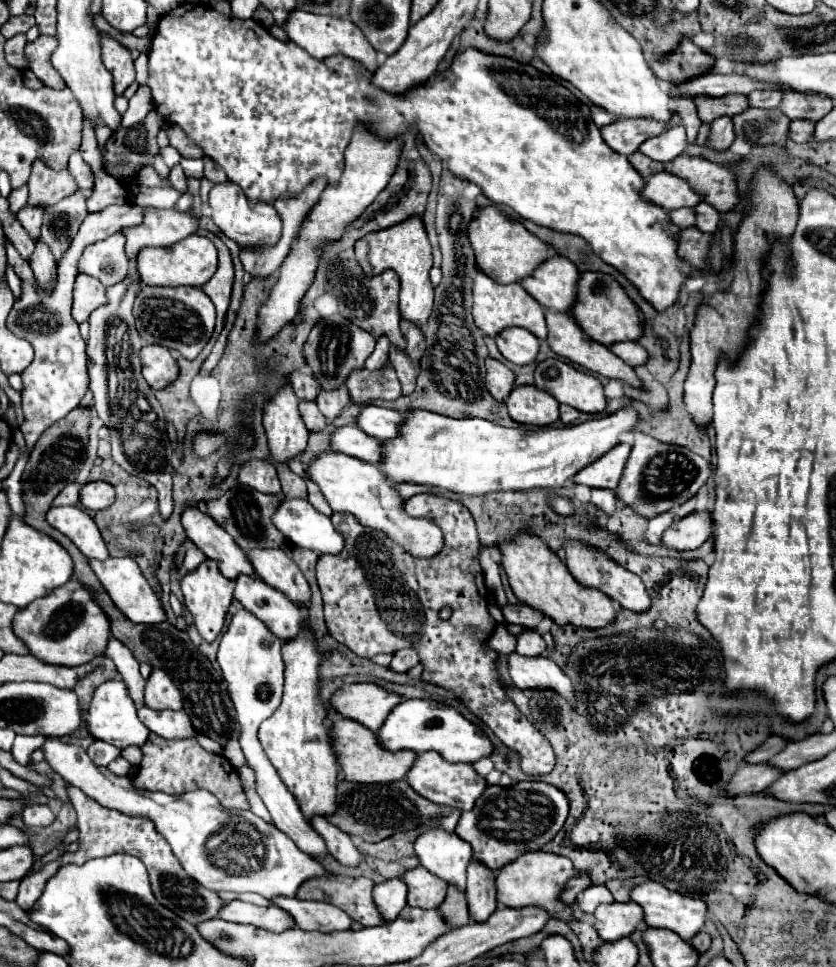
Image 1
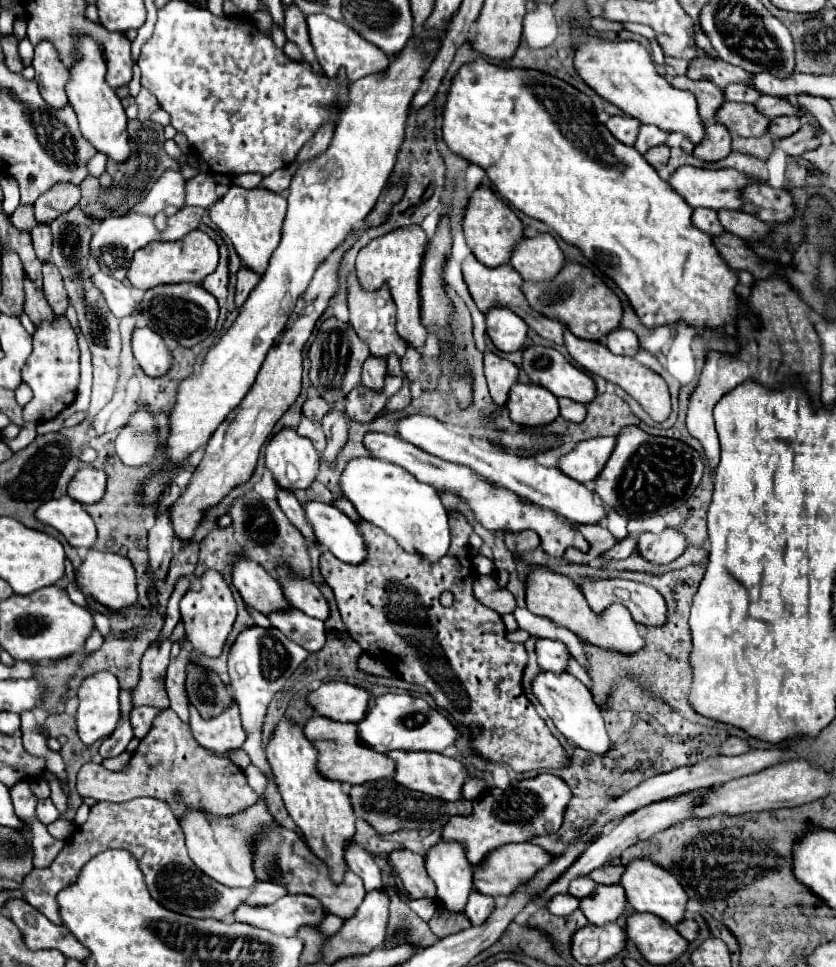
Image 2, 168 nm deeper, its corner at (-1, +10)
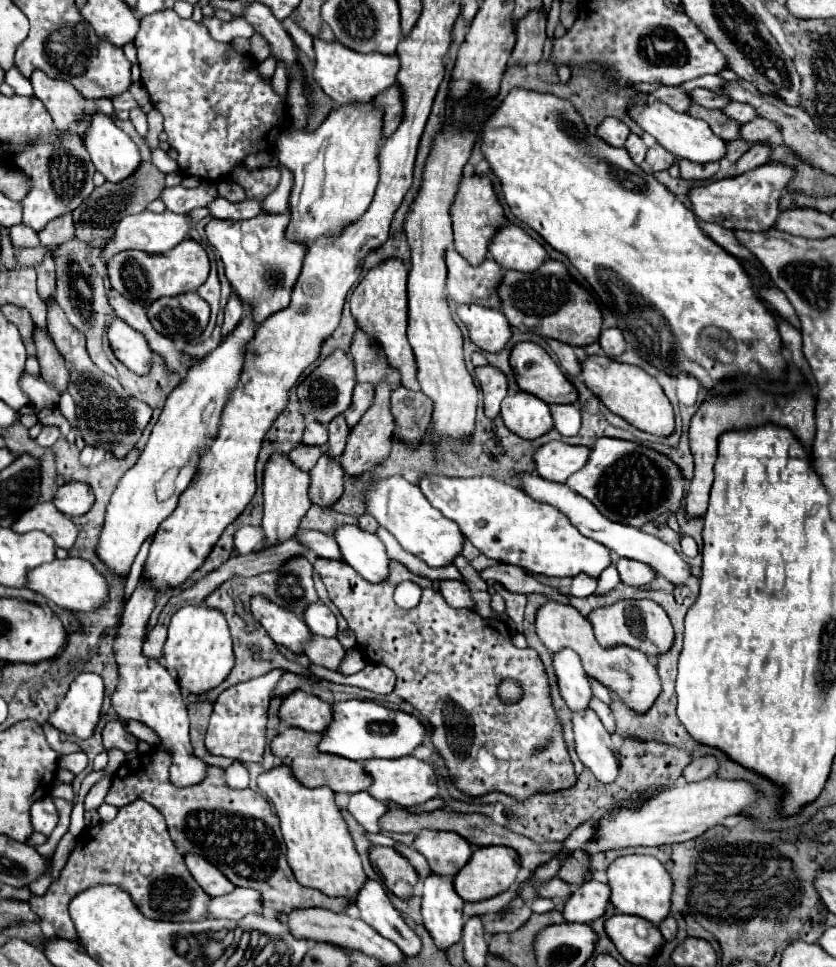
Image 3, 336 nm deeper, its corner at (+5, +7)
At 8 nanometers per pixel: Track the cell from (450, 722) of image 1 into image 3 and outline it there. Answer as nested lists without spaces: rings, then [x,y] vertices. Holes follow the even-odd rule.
[[[347,700],[335,702],[335,720],[323,732],[319,750],[337,754],[349,760],[369,760],[369,758],[403,758],[411,756],[417,746],[423,744],[427,734],[425,724],[407,712],[389,710],[371,700]]]

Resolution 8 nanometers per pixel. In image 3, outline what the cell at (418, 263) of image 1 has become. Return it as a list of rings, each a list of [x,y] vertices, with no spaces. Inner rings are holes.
[[[389,258],[373,266],[351,294],[351,314],[357,320],[357,324],[371,336],[371,340],[381,346],[389,364],[401,370],[403,386],[411,390],[419,390],[417,362],[415,362],[413,348],[409,346],[409,340],[405,334],[407,330],[407,310],[405,310],[407,270],[409,270],[409,264],[397,258]]]

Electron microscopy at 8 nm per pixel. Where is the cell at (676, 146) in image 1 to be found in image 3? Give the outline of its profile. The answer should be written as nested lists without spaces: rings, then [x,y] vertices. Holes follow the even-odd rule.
[[[629,134],[625,148],[627,148],[627,152],[631,154],[631,158],[633,158],[635,164],[641,164],[641,162],[645,160],[647,144],[641,140],[641,136],[637,136],[637,134]]]

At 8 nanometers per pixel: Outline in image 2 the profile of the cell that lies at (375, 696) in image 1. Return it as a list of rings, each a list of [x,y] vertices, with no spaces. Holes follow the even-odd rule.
[[[341,681],[323,683],[307,695],[307,703],[321,717],[341,723],[359,723],[365,717],[369,699],[371,695],[365,689]]]

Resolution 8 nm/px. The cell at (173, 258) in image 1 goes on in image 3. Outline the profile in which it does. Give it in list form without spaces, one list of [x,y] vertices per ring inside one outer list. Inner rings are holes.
[[[191,238],[179,242],[173,250],[165,254],[145,254],[141,250],[125,250],[109,262],[109,280],[113,290],[125,298],[149,306],[153,300],[171,294],[183,294],[197,290],[209,276],[209,258],[203,246]]]

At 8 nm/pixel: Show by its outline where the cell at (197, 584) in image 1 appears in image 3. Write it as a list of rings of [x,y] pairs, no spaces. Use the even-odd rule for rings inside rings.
[[[183,606],[177,610],[169,622],[169,636],[163,648],[163,664],[177,684],[189,692],[201,694],[219,686],[231,672],[235,662],[231,650],[231,634],[225,620],[225,614],[219,608]]]

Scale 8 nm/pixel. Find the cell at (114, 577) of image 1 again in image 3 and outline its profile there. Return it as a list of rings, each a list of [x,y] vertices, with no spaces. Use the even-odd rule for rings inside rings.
[[[65,558],[51,564],[41,564],[29,574],[29,586],[37,594],[49,598],[57,606],[73,612],[91,612],[109,602],[109,584],[107,578],[95,570],[95,566],[85,558]]]

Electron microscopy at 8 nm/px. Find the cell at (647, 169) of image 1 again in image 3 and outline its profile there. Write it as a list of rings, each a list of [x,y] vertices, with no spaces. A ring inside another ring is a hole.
[[[657,142],[647,150],[647,158],[645,158],[645,162],[651,166],[653,172],[667,170],[673,164],[673,160],[675,160],[675,156],[669,150],[665,150],[661,144],[657,144]]]

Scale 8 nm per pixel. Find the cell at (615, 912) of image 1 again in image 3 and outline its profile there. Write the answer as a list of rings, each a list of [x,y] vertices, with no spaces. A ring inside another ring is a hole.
[[[597,880],[585,882],[585,886],[575,886],[571,898],[565,902],[563,916],[567,922],[593,922],[601,918],[609,906],[611,888]]]

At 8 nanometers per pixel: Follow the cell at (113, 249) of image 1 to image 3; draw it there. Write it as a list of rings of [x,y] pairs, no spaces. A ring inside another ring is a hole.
[[[143,210],[139,214],[131,214],[131,216],[125,216],[117,228],[115,228],[115,234],[105,242],[105,246],[101,248],[101,258],[105,262],[109,262],[115,254],[123,252],[123,250],[143,250],[143,252],[153,252],[153,254],[159,254],[159,252],[167,252],[171,250],[173,246],[177,246],[181,240],[187,238],[187,232],[189,232],[189,222],[185,220],[185,214],[173,214],[169,210],[165,210],[163,214],[155,214],[155,212],[149,212],[149,210]]]

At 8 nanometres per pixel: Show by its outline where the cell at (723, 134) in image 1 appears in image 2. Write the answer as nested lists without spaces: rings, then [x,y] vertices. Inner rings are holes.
[[[705,125],[705,141],[695,147],[693,157],[701,161],[719,161],[725,159],[731,153],[731,135],[725,131],[725,127]]]

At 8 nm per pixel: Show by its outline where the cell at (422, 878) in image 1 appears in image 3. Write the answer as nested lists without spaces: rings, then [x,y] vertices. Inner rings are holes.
[[[373,846],[369,852],[371,864],[379,870],[383,876],[385,886],[401,900],[413,898],[413,886],[419,880],[417,870],[411,866],[411,862],[397,854],[397,850],[387,846]]]

